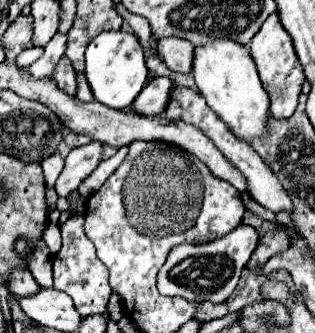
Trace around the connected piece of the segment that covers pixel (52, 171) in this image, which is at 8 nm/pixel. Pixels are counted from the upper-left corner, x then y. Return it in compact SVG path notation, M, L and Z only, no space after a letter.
M56 151L56 155L52 155L52 157L42 165L48 187L54 187L58 175L60 175L60 171L62 171L62 167L64 167L64 159L62 159L62 153L60 153L60 151Z

